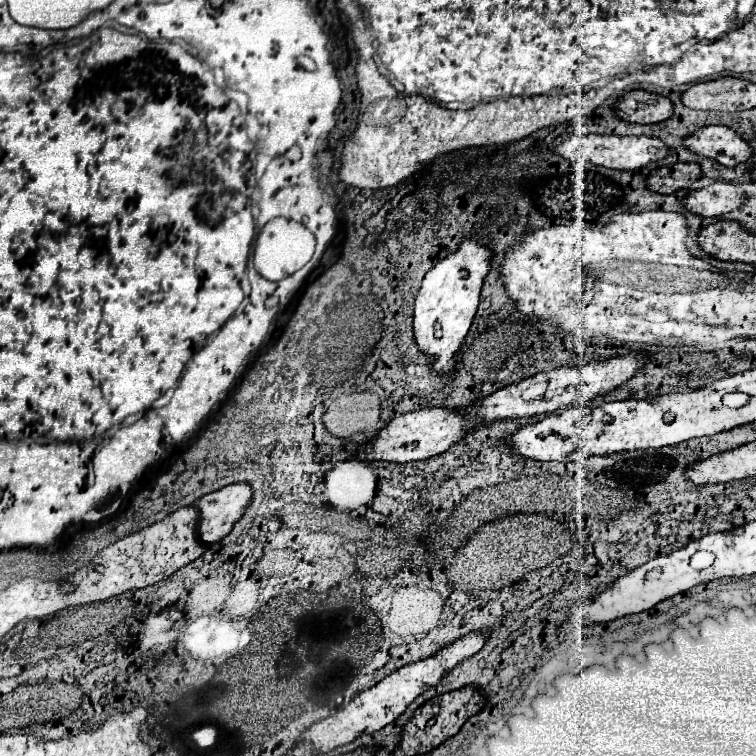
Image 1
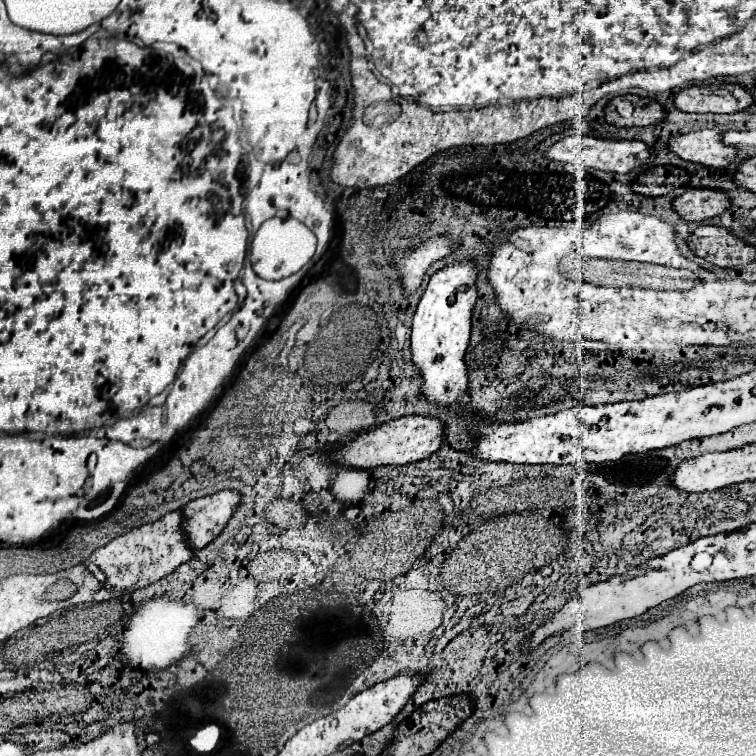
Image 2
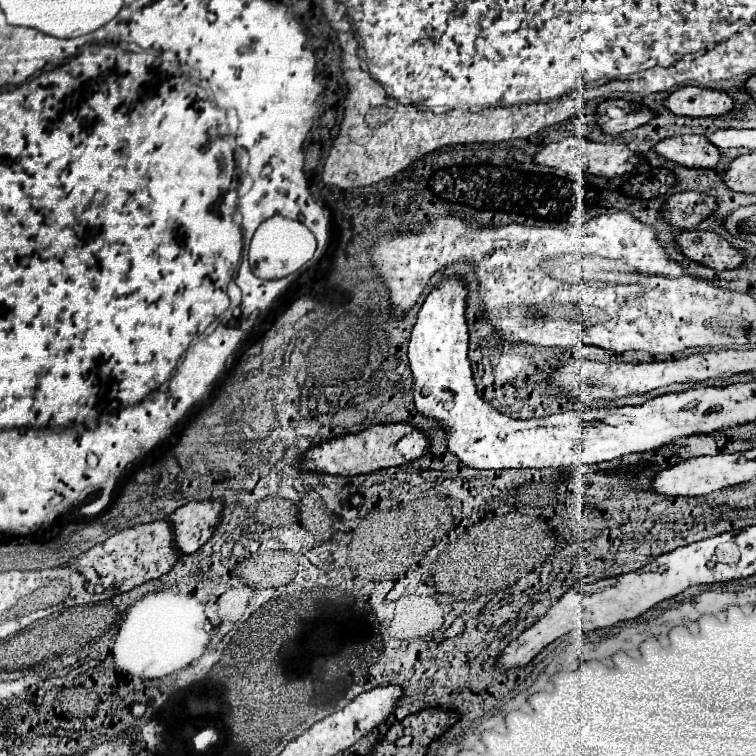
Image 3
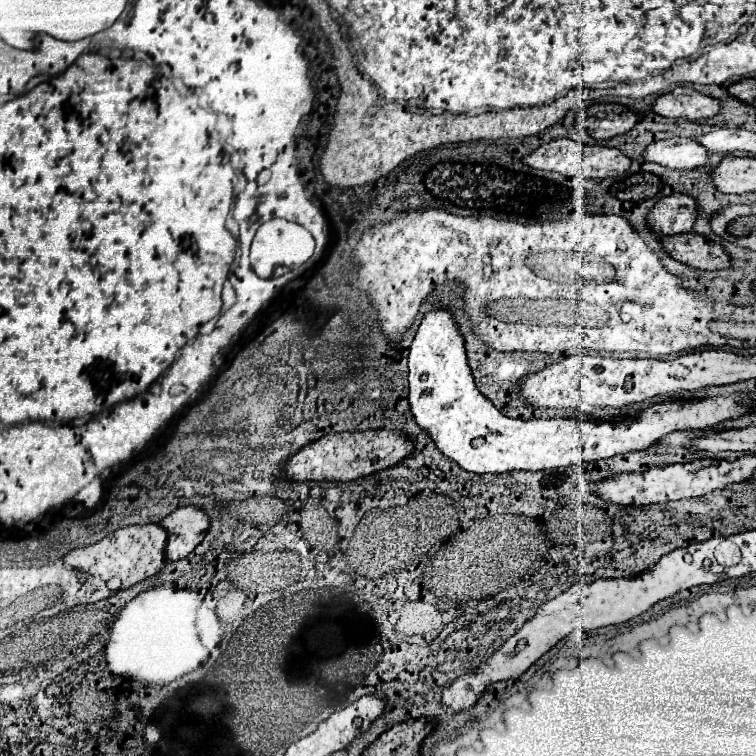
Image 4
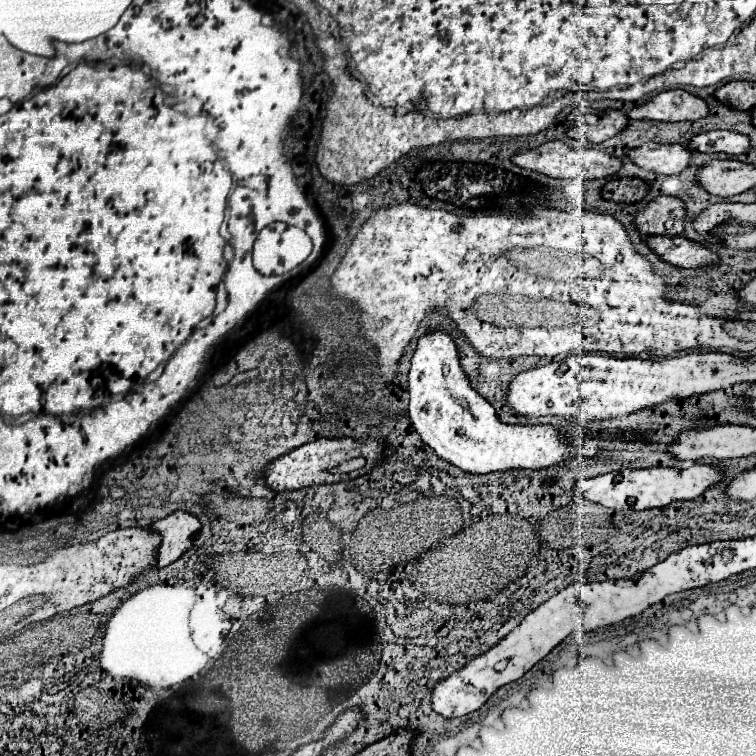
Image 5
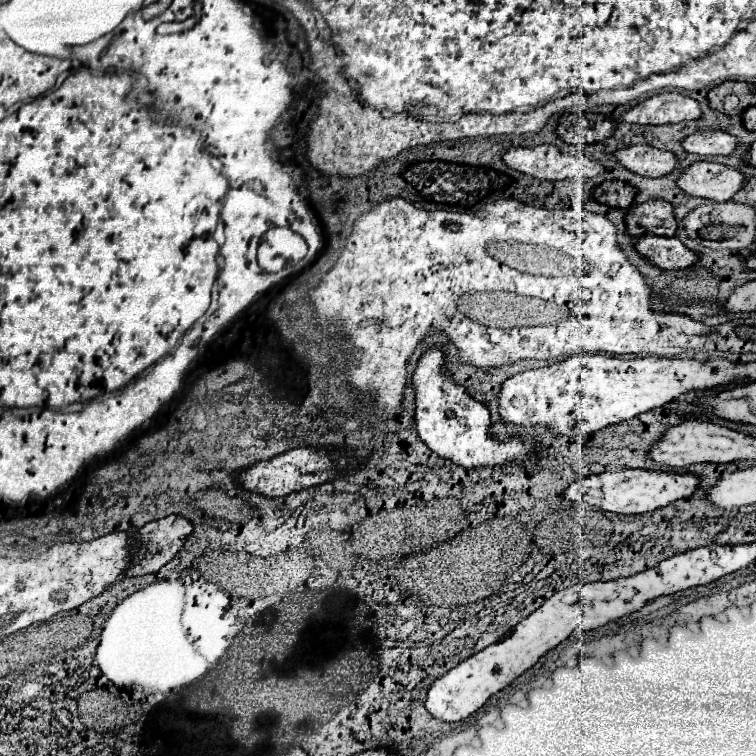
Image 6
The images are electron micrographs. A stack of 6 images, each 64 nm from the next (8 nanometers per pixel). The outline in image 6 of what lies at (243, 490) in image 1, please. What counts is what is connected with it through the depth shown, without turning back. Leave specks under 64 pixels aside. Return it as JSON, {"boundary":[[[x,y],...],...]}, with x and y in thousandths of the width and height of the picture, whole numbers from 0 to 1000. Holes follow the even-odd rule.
{"boundary":[[[233,680],[196,690],[177,709],[183,728],[175,738],[175,751],[169,754],[169,762],[209,757],[238,730],[254,701],[257,693],[249,685],[243,688],[243,683]]]}

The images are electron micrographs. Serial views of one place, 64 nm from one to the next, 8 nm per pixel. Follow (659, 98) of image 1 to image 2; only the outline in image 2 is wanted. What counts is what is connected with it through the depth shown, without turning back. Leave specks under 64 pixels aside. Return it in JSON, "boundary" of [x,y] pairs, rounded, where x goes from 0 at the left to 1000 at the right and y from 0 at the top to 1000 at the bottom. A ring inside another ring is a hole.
{"boundary":[[[836,124],[833,135],[839,138],[839,148],[833,156],[820,153],[812,135],[804,140],[802,153],[807,153],[807,159],[815,167],[860,167],[860,164],[878,159],[878,153],[881,153],[881,148],[870,132],[860,132],[860,130],[849,130],[849,127]]]}

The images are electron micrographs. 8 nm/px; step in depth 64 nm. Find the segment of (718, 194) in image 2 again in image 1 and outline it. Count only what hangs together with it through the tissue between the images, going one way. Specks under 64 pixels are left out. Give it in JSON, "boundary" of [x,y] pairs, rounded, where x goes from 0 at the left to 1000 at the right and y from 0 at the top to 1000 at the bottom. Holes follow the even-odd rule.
{"boundary":[[[926,238],[915,246],[905,270],[913,280],[926,286],[955,286],[960,280],[979,275],[987,267],[987,262],[989,259],[971,241],[944,238],[931,246]]]}

